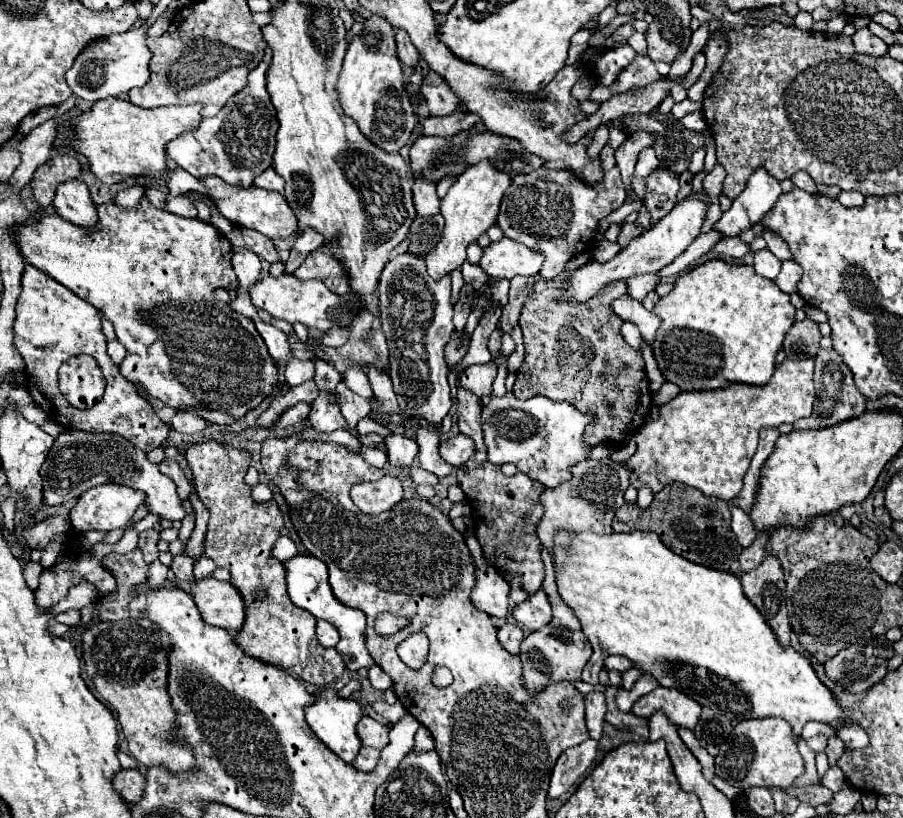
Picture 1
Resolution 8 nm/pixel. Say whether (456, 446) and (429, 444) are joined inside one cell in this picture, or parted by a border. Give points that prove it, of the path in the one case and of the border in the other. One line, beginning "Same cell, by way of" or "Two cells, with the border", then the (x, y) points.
Two cells, with the border (442, 439), (439, 445), (439, 455), (441, 455), (441, 459), (444, 459), (446, 462), (449, 462), (455, 469)

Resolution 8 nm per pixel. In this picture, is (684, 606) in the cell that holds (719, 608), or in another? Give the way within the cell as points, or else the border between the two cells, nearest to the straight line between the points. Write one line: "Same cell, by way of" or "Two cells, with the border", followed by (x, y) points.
Same cell, by way of (702, 604)

